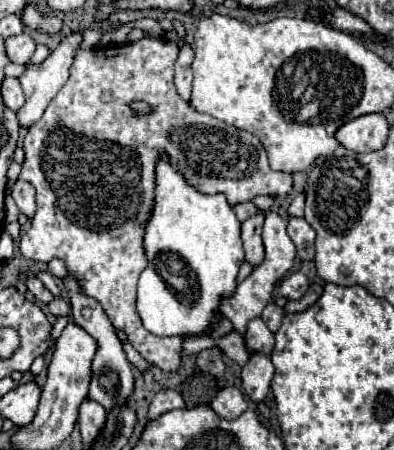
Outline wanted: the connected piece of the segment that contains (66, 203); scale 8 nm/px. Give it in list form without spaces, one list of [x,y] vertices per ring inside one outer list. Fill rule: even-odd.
[[[142,37],[136,43],[118,47],[98,47],[78,51],[72,63],[70,79],[58,91],[58,95],[46,107],[42,119],[28,129],[24,139],[26,159],[42,159],[42,173],[20,173],[20,179],[36,187],[36,215],[32,217],[32,229],[22,237],[20,251],[26,259],[48,263],[58,257],[66,263],[66,269],[78,275],[86,295],[98,299],[114,323],[114,327],[126,333],[128,343],[152,365],[162,371],[176,371],[180,367],[180,343],[184,337],[156,337],[148,333],[136,313],[136,281],[146,267],[142,253],[142,225],[150,217],[150,205],[154,199],[154,165],[158,155],[164,155],[172,165],[182,165],[182,175],[202,193],[224,193],[230,205],[252,201],[258,195],[288,195],[292,191],[292,175],[270,169],[262,143],[234,125],[218,121],[206,113],[198,113],[174,89],[174,63],[180,47],[170,39]],[[142,99],[154,105],[154,111],[146,117],[134,117],[128,103]],[[184,131],[184,151],[180,139],[172,133]]]

